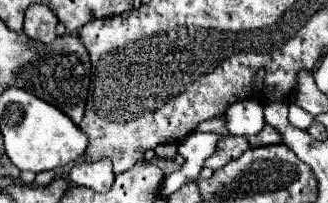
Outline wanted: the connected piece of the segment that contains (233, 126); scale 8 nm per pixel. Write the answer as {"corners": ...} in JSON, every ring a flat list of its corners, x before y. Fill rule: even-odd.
{"corners":[[234,102,224,110,224,128,232,136,252,136,264,128,264,112,258,102]]}

